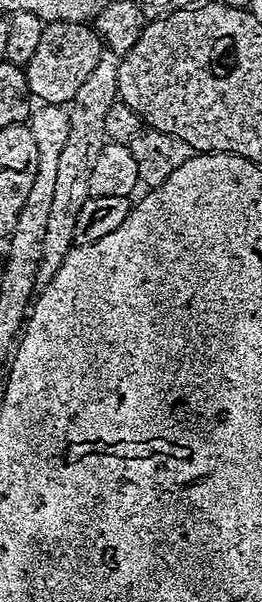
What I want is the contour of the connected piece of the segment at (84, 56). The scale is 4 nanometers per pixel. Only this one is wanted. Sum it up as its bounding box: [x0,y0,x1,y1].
[24,20,105,105]

